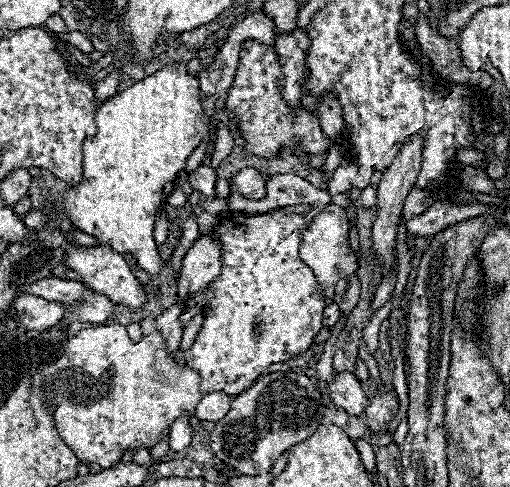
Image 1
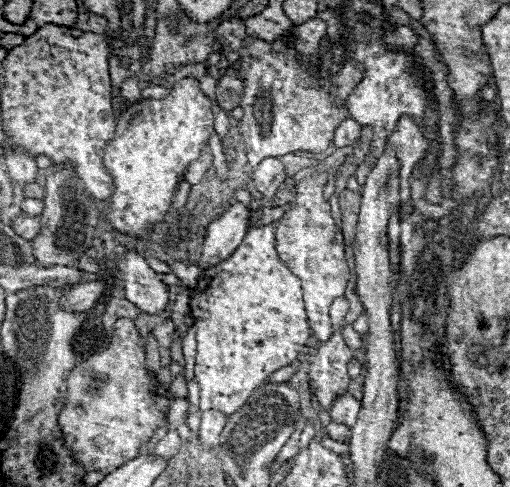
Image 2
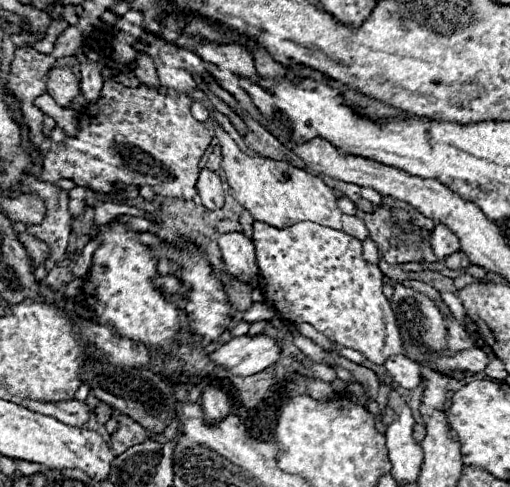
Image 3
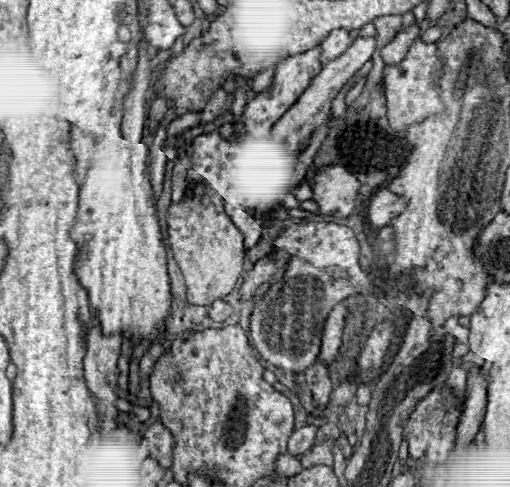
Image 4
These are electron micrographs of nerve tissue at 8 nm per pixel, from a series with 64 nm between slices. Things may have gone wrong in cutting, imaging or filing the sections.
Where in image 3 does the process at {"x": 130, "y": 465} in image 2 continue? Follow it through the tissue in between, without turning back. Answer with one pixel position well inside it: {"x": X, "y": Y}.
{"x": 407, "y": 454}

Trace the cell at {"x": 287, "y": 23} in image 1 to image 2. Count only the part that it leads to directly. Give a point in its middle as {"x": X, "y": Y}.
{"x": 301, "y": 7}

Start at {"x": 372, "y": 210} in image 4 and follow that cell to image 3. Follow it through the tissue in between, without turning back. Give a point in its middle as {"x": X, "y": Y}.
{"x": 217, "y": 406}

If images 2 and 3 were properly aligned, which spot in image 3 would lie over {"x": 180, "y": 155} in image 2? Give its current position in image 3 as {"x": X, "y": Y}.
{"x": 145, "y": 271}

